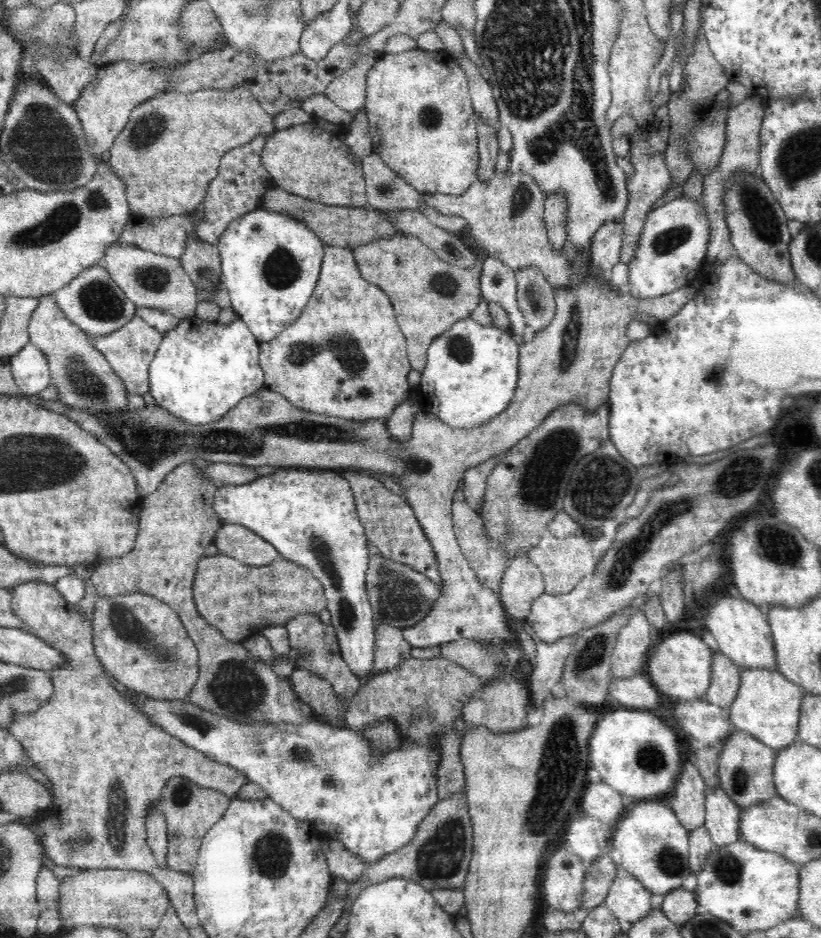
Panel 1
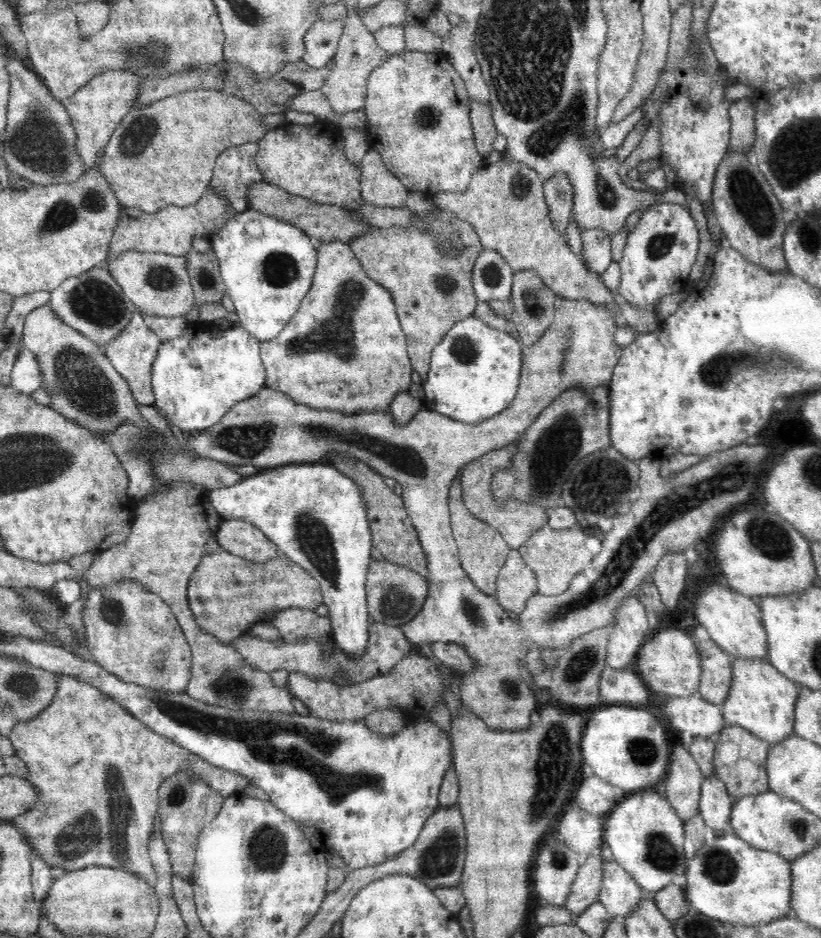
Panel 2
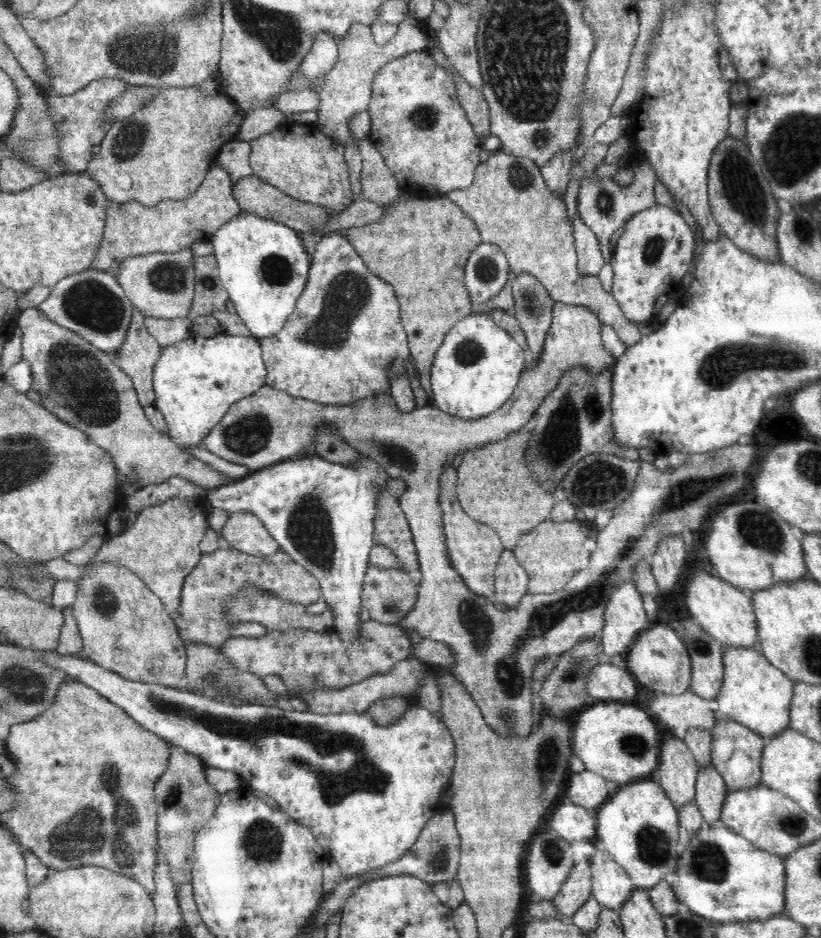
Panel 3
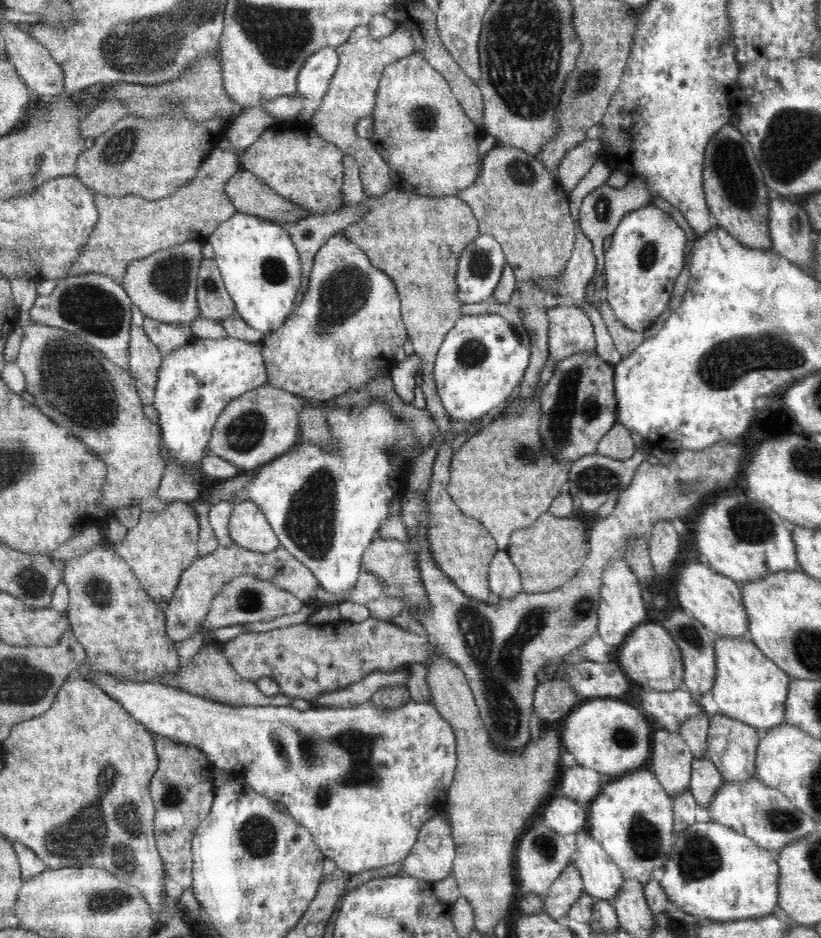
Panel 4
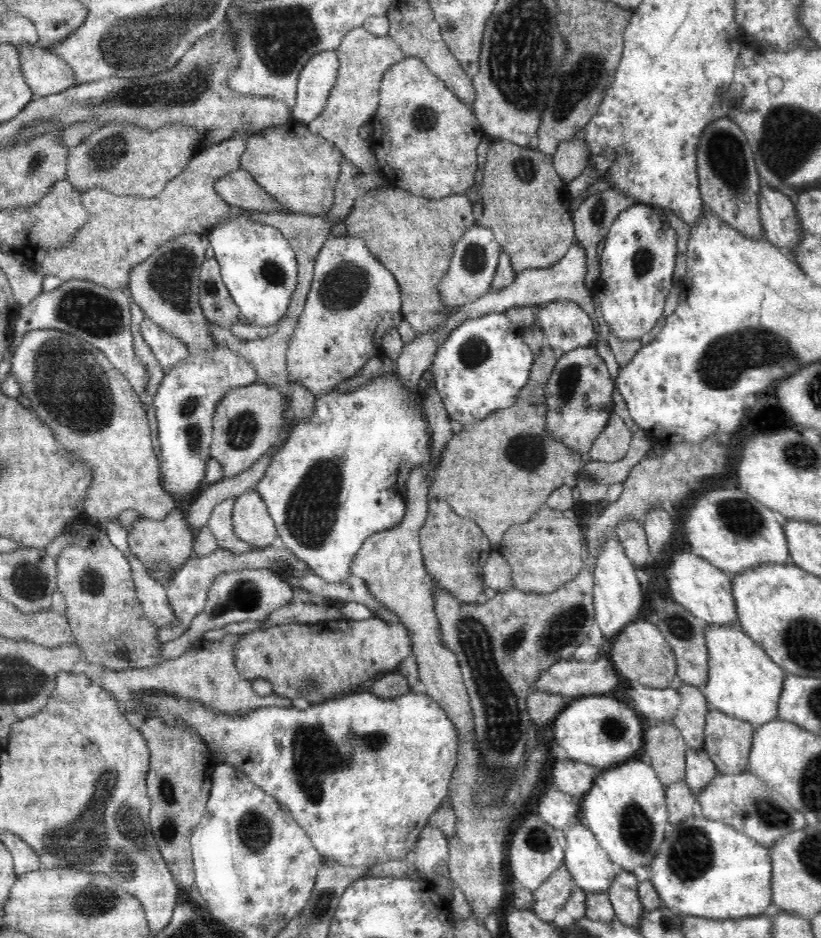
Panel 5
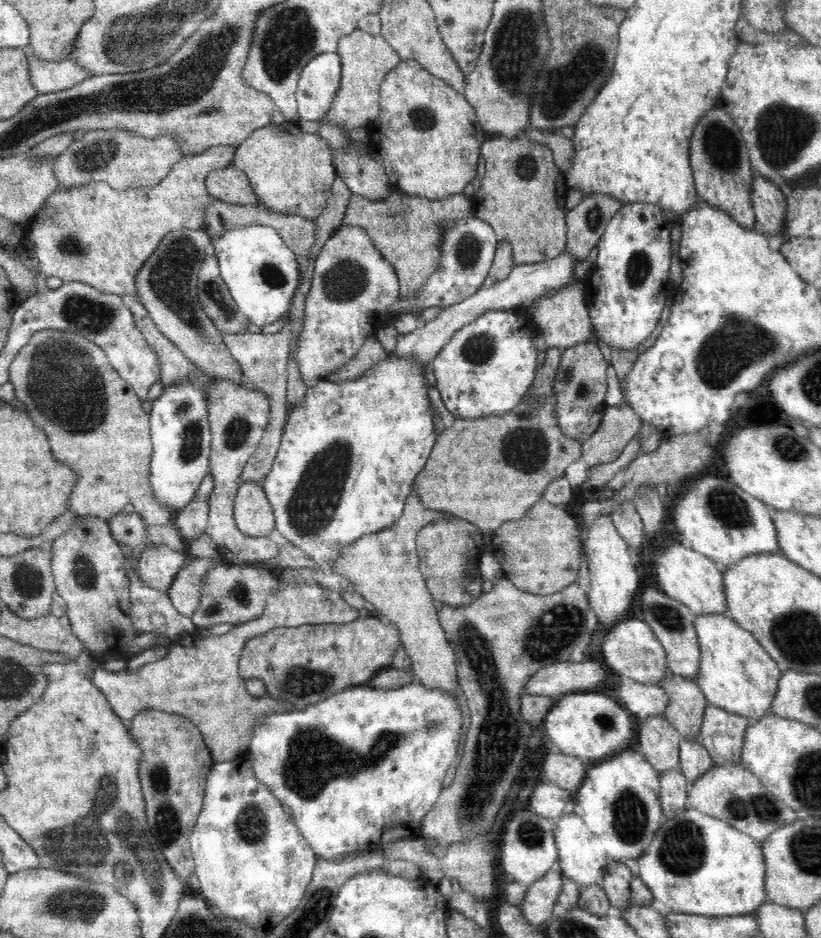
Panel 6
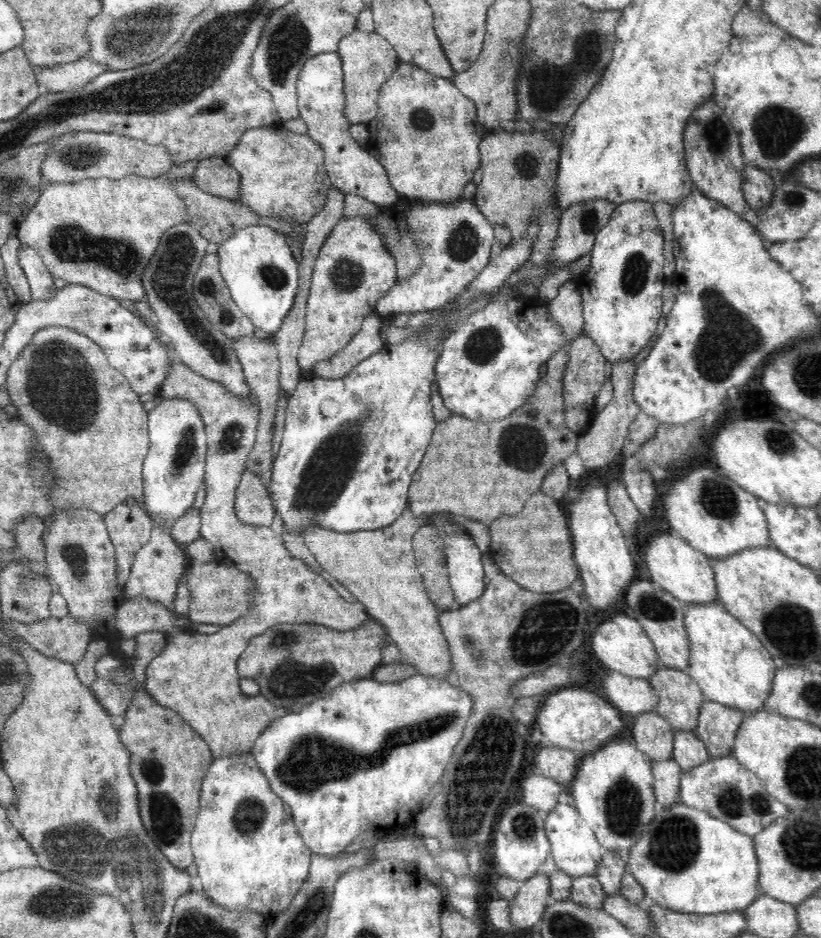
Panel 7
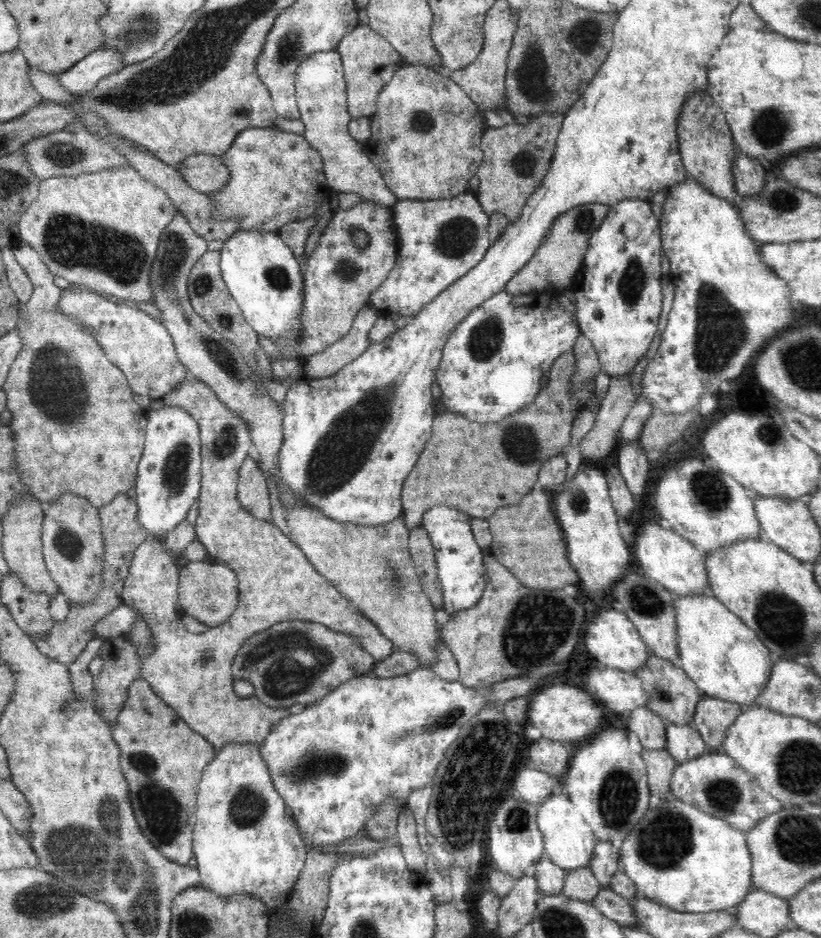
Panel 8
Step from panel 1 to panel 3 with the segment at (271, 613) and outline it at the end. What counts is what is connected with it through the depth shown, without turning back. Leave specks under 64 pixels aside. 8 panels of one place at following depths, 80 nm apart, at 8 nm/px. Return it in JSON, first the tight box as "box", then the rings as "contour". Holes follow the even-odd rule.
{"box":[174,547,321,649],"contour":[[[230,547],[203,554],[200,559],[184,580],[180,594],[180,617],[174,618],[176,629],[184,642],[198,641],[220,649],[230,638],[230,632],[240,623],[224,617],[224,602],[236,598],[236,594],[246,584],[277,596],[280,600],[291,600],[305,607],[320,600],[321,586],[317,578],[294,562],[284,550],[279,549],[272,556],[258,558]]]}

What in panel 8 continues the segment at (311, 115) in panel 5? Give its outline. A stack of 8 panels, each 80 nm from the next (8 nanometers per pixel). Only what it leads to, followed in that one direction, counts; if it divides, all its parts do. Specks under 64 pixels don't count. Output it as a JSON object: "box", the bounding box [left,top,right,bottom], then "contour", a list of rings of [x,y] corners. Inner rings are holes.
{"box":[294,50,399,207],"contour":[[[337,50],[311,54],[304,62],[300,62],[294,80],[304,135],[312,148],[322,155],[322,172],[326,175],[327,185],[337,193],[356,193],[363,200],[393,207],[399,200],[384,183],[380,167],[372,163],[364,144],[349,134],[348,124],[352,118],[347,105],[347,87],[341,54]]]}

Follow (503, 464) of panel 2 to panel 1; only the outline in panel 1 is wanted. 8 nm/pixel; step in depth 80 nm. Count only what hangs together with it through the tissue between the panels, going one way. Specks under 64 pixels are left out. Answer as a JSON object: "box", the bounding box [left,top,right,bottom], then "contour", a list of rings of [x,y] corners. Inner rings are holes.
{"box":[463,456,499,512],"contour":[[[492,456],[492,458],[488,458],[486,462],[468,468],[464,473],[463,493],[465,494],[466,501],[468,501],[468,505],[476,512],[480,512],[481,508],[485,505],[483,504],[483,498],[485,495],[487,478],[498,463],[499,456]]]}

